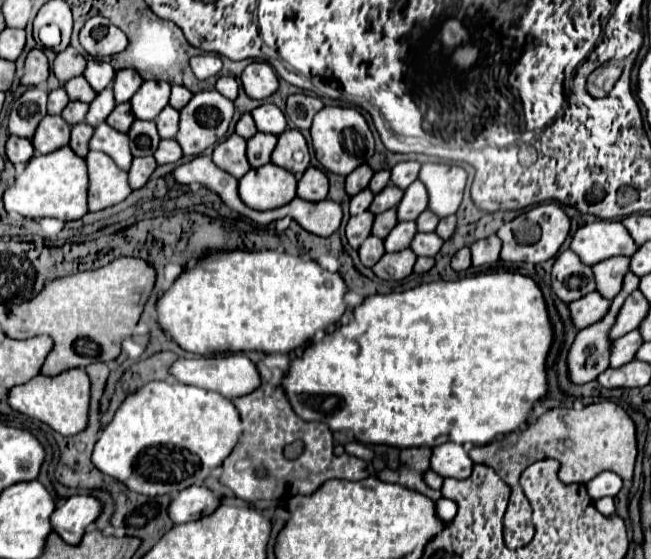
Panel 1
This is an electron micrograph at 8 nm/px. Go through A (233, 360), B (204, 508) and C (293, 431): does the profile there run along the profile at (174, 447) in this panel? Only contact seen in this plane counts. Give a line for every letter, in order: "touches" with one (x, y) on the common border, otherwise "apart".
A: touches (202, 388)
B: touches (186, 487)
C: touches (240, 431)

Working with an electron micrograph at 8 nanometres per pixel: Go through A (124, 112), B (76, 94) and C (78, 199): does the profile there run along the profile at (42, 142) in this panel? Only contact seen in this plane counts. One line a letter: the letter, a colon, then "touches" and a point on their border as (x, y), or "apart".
A: apart
B: apart
C: touches (52, 151)

